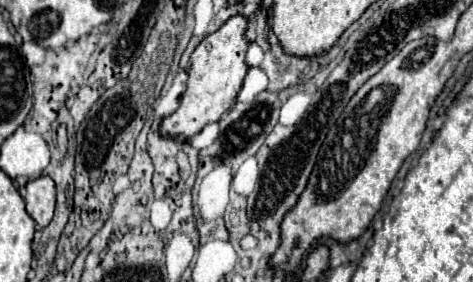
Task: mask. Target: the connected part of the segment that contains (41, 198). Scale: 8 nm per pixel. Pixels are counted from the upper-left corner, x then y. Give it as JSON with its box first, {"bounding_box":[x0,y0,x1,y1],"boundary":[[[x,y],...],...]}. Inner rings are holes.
{"bounding_box":[24,176,56,228],"boundary":[[[48,176],[30,180],[24,190],[24,202],[26,202],[28,214],[36,220],[36,224],[40,228],[48,226],[54,214],[54,204],[56,204],[54,180]]]}

